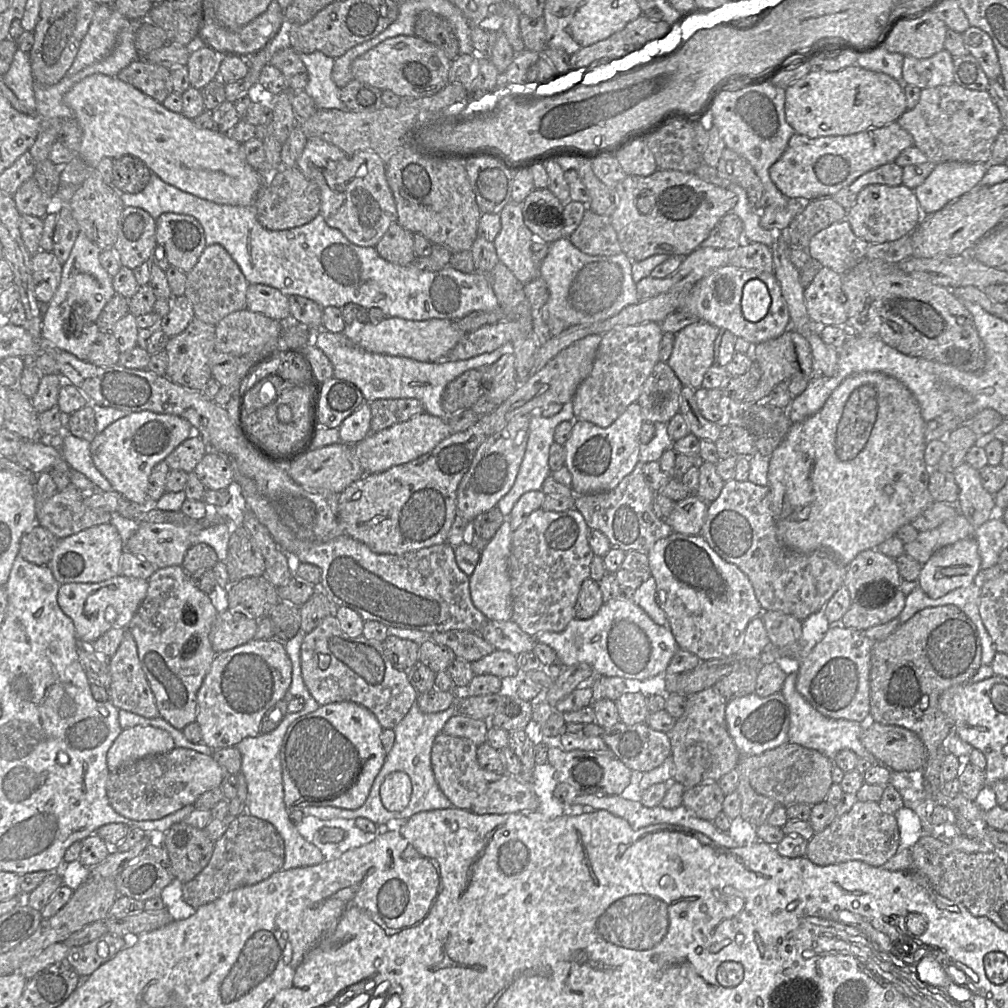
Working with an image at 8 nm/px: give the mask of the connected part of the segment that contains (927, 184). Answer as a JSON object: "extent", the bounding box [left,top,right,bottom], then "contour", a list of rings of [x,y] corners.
{"extent":[914,162,988,215],"contour":[[[970,162],[937,163],[932,173],[914,192],[925,215],[934,214],[975,189],[988,164]]]}

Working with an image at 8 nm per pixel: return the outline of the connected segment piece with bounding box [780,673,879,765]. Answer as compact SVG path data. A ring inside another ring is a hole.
M797 673L789 674L780 692L786 699L790 711L788 742L817 750L832 761L838 752L847 749L853 751L858 757L872 762L874 765L879 764L877 759L866 750L860 741L863 724L851 720L833 719L823 715L797 691L796 681Z

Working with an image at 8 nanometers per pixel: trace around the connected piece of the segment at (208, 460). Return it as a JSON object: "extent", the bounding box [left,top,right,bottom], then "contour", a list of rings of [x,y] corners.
{"extent":[193,451,234,489],"contour":[[[208,451],[193,470],[206,489],[228,489],[234,483],[233,472],[222,456]]]}

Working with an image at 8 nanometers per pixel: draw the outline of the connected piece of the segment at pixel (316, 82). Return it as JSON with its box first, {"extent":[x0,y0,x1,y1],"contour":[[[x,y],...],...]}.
{"extent":[298,51,347,111],"contour":[[[320,51],[298,54],[309,76],[304,91],[313,99],[317,108],[347,111],[347,107],[340,99],[340,88],[332,79],[334,58],[328,57]]]}

